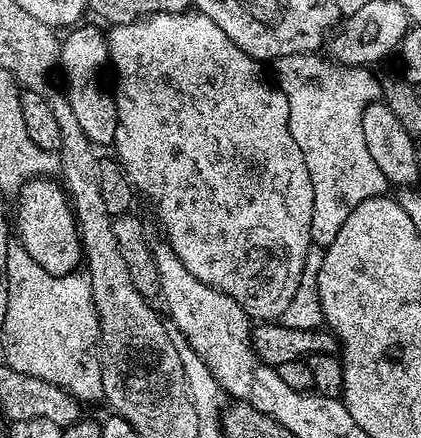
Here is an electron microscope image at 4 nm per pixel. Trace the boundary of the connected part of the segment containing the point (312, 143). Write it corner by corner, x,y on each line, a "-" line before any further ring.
292,51
286,57
278,57
272,62
273,80
276,88
288,99
288,127
296,147
304,155
304,163
308,167
308,175
312,179
312,231
311,242
315,246
325,247
336,239
340,229
344,227
344,219
352,215
352,211
364,199
381,197
387,192
386,177
372,163
372,155
368,155
368,143
364,143
364,127
360,127
360,119
364,115
364,107
371,101
379,100
382,87
379,78
373,77
366,67
340,65
333,60
325,61
314,51

